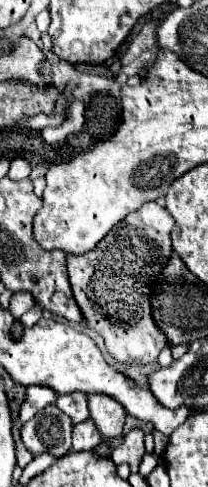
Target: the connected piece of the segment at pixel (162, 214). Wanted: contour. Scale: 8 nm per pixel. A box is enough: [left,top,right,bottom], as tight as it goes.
[67,201,173,363]

